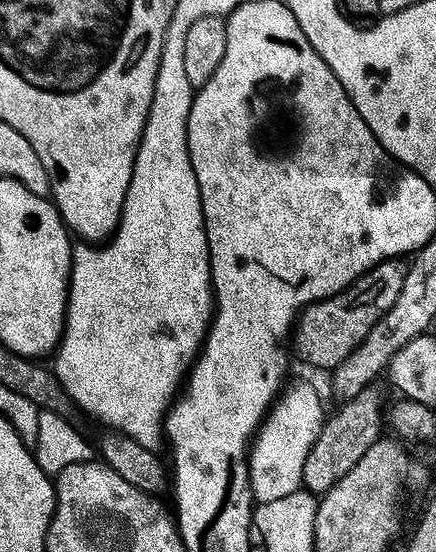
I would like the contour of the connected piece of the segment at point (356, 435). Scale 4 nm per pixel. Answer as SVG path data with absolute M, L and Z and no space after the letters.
M371 385L360 389L356 397L345 400L342 408L334 416L327 418L322 425L322 431L318 434L318 440L312 445L308 453L308 461L304 461L304 473L302 474L302 487L307 491L313 491L315 496L325 495L368 449L383 434L384 431L384 404L382 405L382 391L378 385Z

